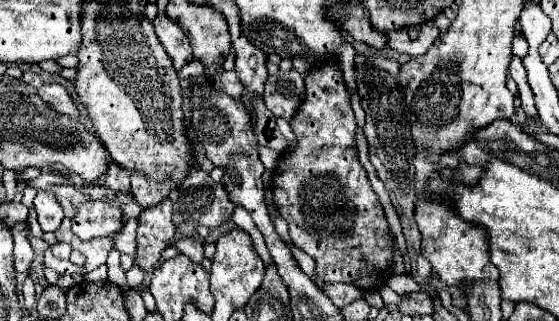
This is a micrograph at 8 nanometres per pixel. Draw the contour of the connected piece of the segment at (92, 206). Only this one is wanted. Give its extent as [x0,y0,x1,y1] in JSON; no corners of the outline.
[72,201,124,241]

